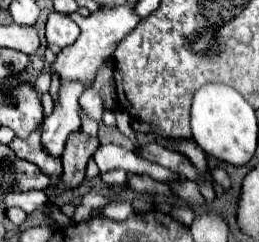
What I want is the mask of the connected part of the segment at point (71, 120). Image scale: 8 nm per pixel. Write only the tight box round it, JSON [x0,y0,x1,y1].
[41,83,85,157]

